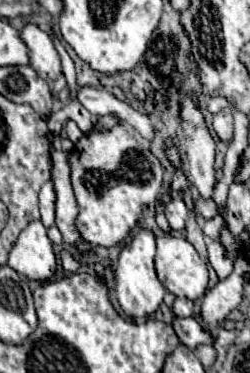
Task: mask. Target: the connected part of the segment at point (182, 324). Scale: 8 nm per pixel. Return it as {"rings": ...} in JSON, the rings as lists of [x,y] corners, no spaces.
{"rings":[[[176,317],[172,327],[174,327],[176,335],[180,337],[180,341],[190,349],[194,349],[196,345],[212,345],[214,343],[214,335],[208,333],[202,323],[198,325],[198,321],[194,317],[188,317],[188,319]]]}

